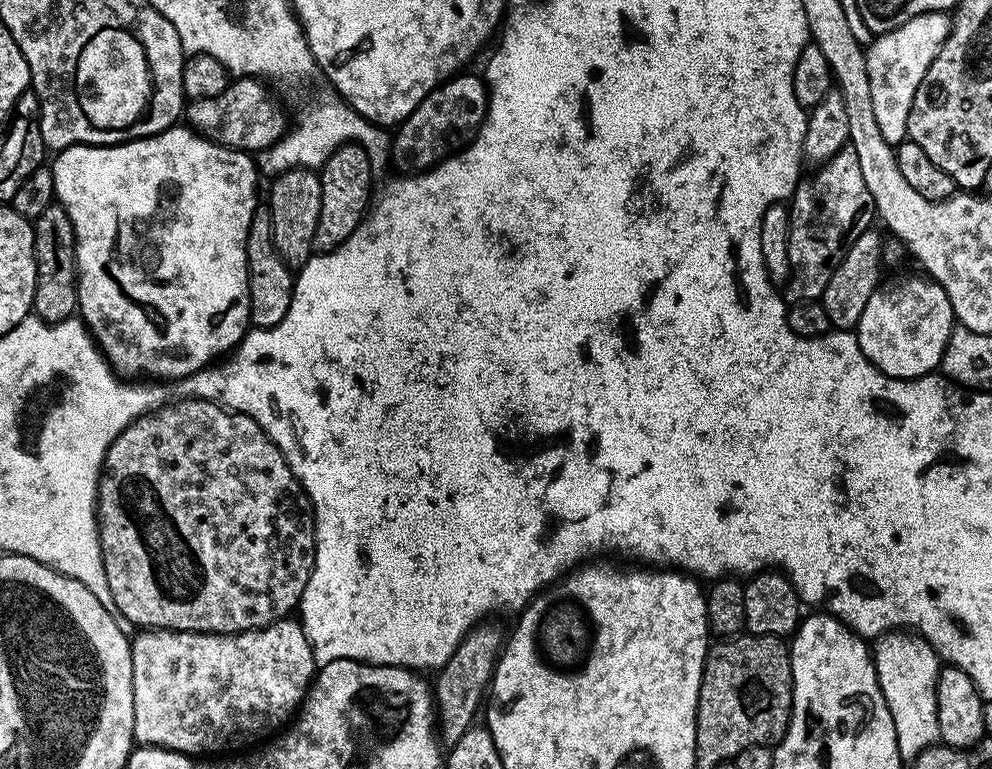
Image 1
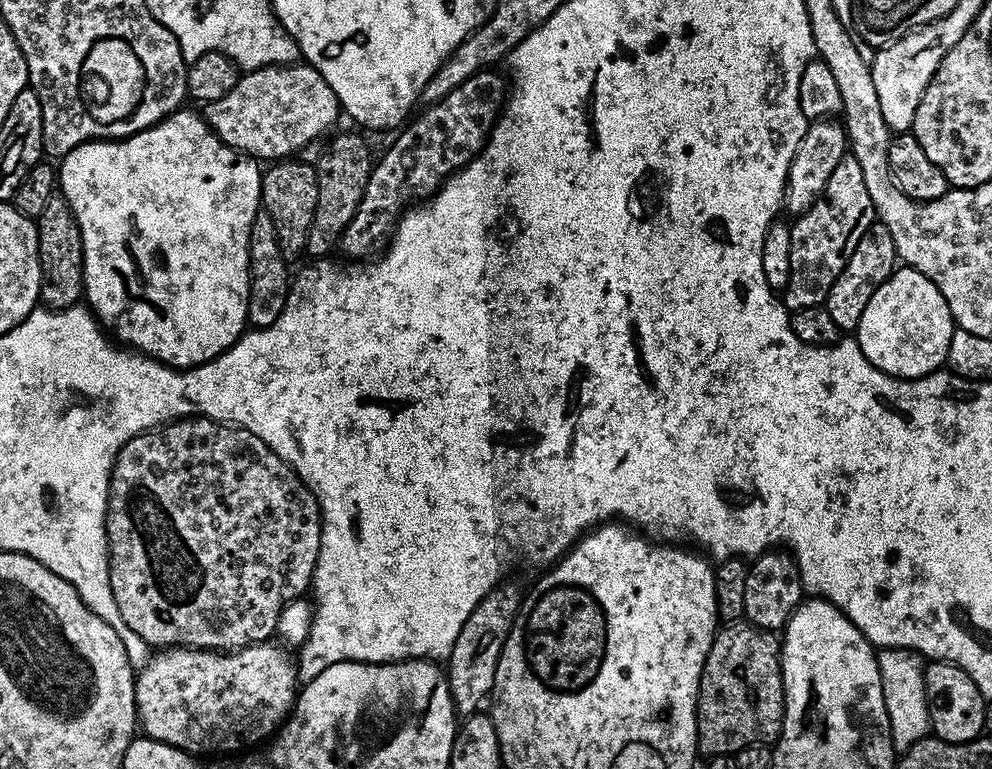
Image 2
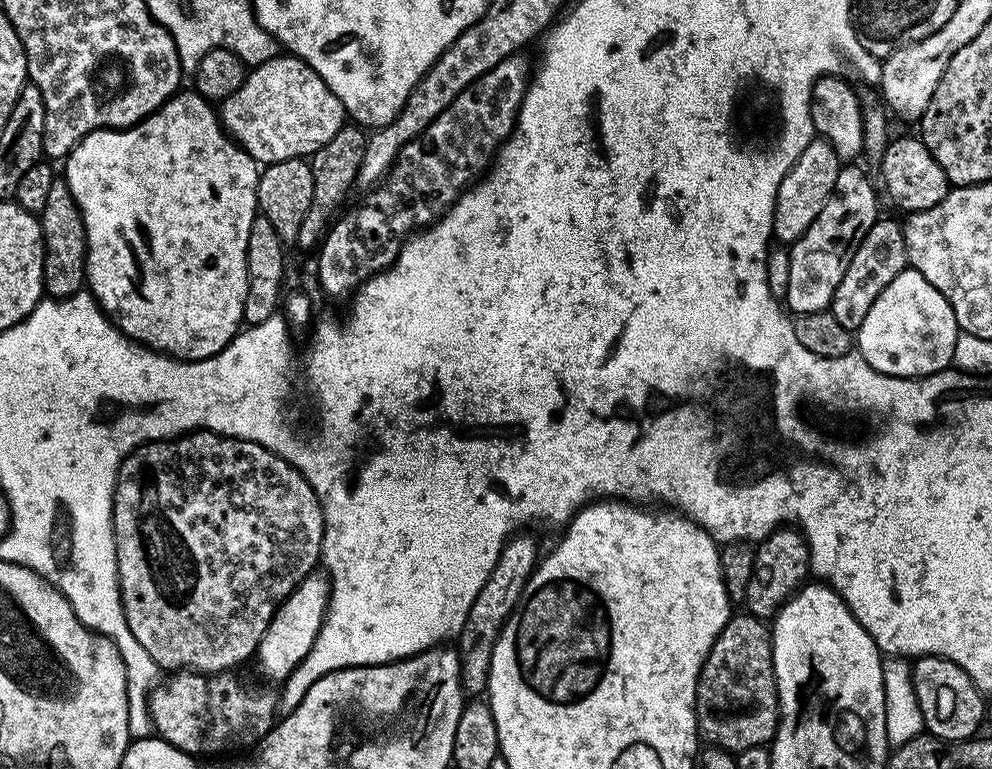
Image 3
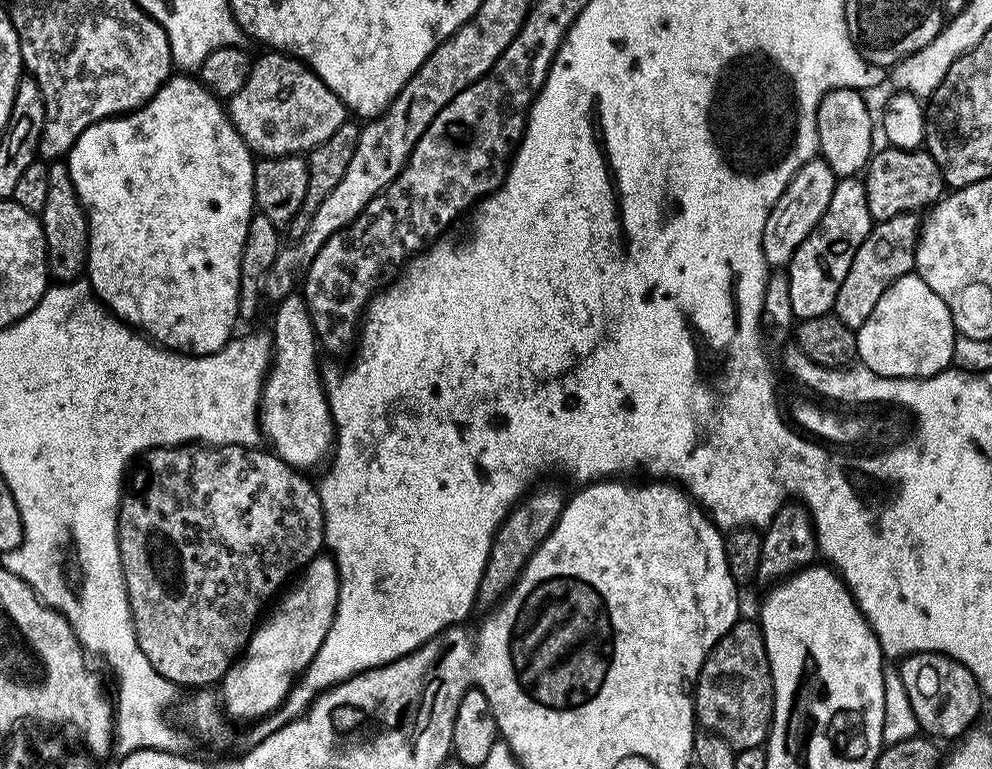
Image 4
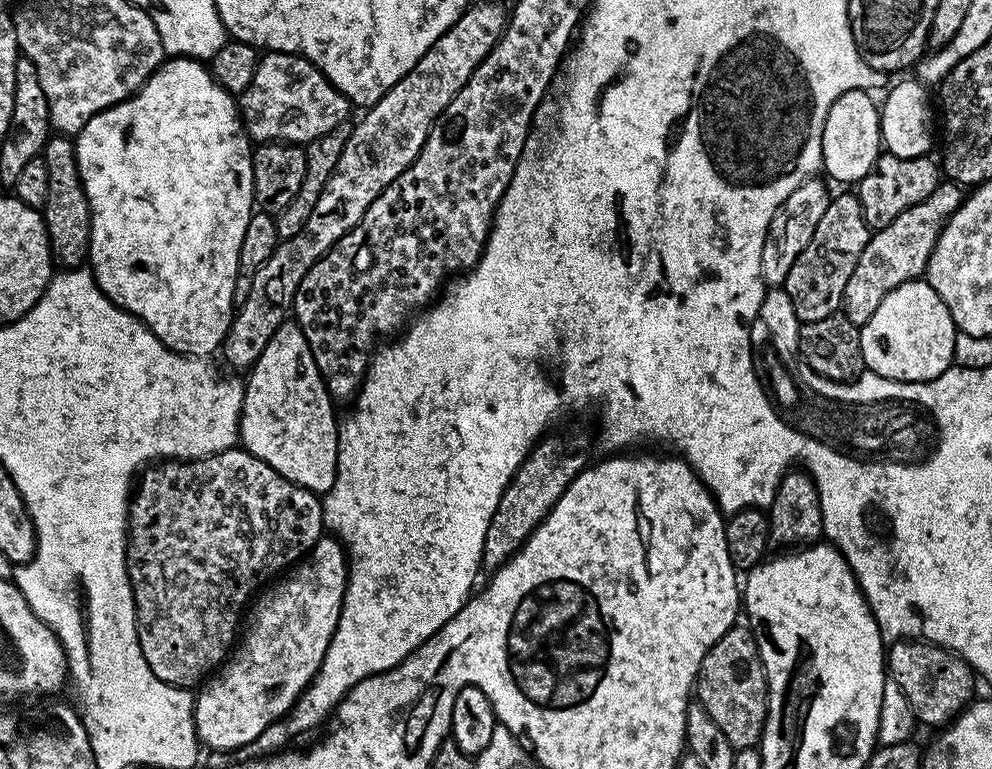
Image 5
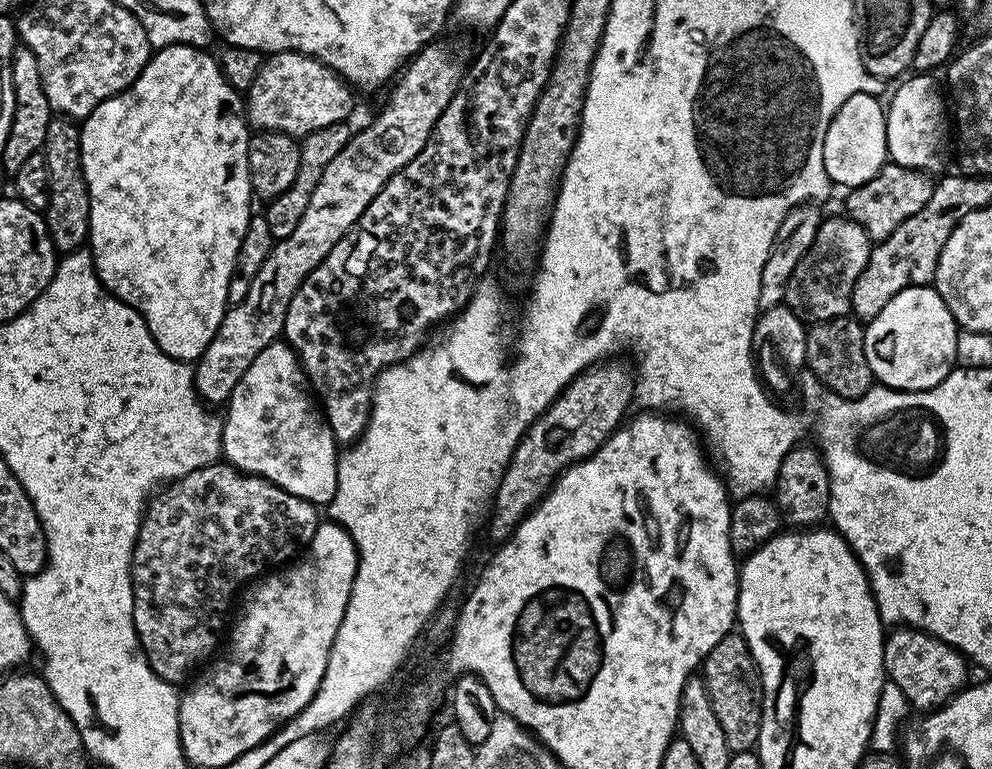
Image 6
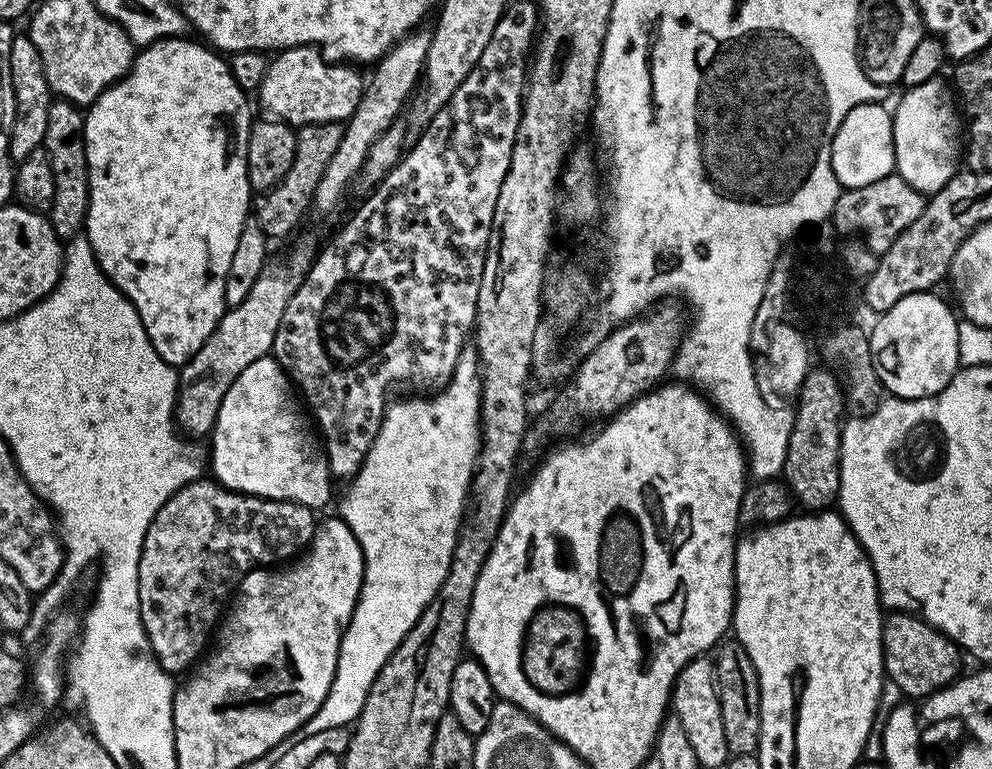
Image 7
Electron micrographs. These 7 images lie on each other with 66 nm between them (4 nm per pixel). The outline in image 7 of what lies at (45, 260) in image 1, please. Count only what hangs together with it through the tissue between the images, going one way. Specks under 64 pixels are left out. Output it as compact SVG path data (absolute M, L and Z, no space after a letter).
M53 99L50 115L46 122L46 138L43 147L50 158L50 166L54 170L54 206L46 213L52 223L54 234L61 242L67 242L73 236L79 236L85 231L88 222L88 203L90 202L90 178L86 162L86 142L84 141L84 117L81 105L72 104L69 100Z

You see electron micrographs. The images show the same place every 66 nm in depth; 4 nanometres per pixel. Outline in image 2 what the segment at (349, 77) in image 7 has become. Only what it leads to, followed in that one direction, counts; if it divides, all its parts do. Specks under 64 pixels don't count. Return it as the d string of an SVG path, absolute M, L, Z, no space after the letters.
M297 62L245 71L234 90L218 102L203 105L202 115L226 146L257 162L279 162L314 143L336 119L341 119L342 109L326 78L306 62Z

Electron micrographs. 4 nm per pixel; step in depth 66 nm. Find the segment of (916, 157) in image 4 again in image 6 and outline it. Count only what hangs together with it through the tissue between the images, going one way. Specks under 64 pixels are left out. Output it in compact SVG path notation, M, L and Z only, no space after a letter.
M887 162L868 182L847 193L846 215L849 220L864 227L869 240L879 242L890 238L890 234L894 234L894 230L898 230L898 226L906 222L906 218L914 218L914 214L918 214L918 210L922 210L922 206L930 202L933 187L934 180L929 173Z

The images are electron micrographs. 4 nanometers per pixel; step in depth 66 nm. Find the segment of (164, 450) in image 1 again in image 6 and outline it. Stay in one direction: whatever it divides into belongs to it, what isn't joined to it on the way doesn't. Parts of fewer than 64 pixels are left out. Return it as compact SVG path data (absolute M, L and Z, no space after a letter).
M217 462L210 466L202 466L202 470L194 470L182 478L163 485L147 501L144 514L140 517L140 529L136 535L135 546L132 551L132 596L134 598L132 617L136 627L136 637L140 640L140 647L144 649L144 656L148 660L149 666L154 670L154 674L158 674L173 686L179 685L179 680L186 679L188 675L191 677L213 655L211 652L219 644L221 647L222 637L226 632L224 619L228 616L228 607L231 606L232 599L236 596L236 591L238 591L238 596L238 593L245 585L257 579L261 574L267 573L277 566L283 566L289 563L297 554L303 553L304 549L307 548L314 538L314 530L318 523L316 512L318 512L317 505L311 504L310 501L298 498L294 494L274 486L269 480L263 480L260 476L247 475L227 462Z

